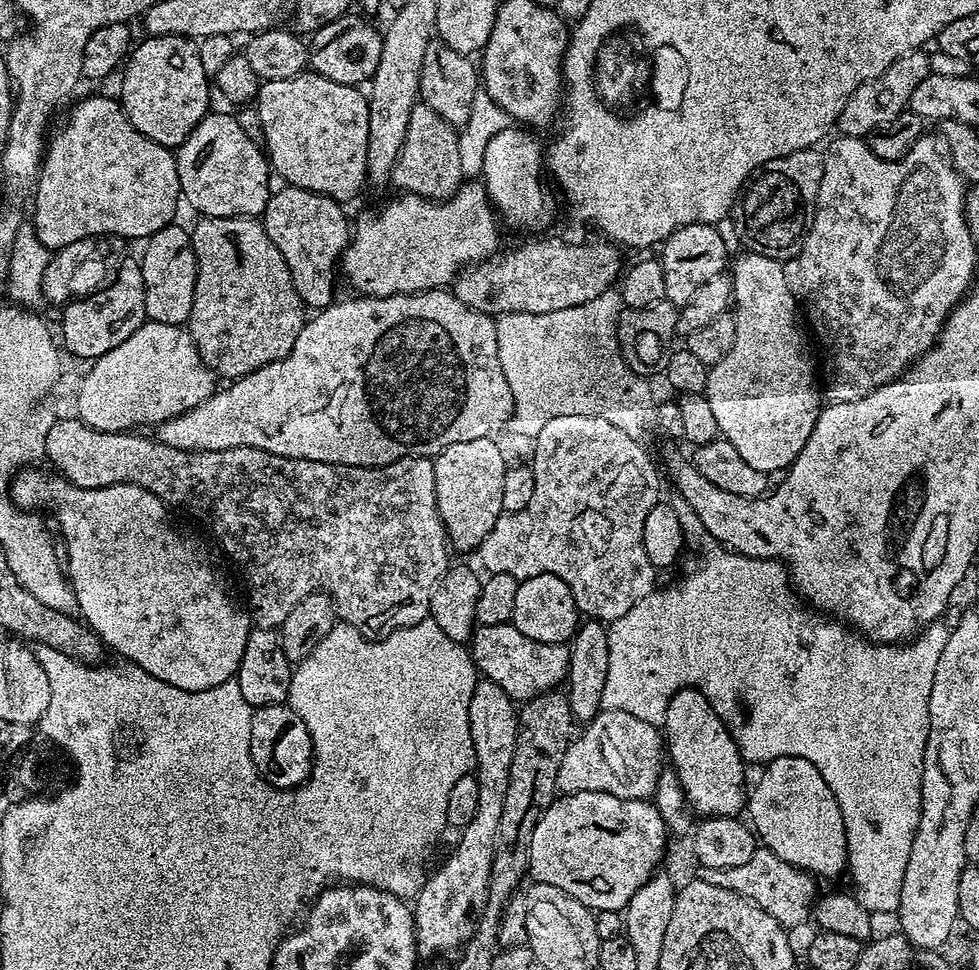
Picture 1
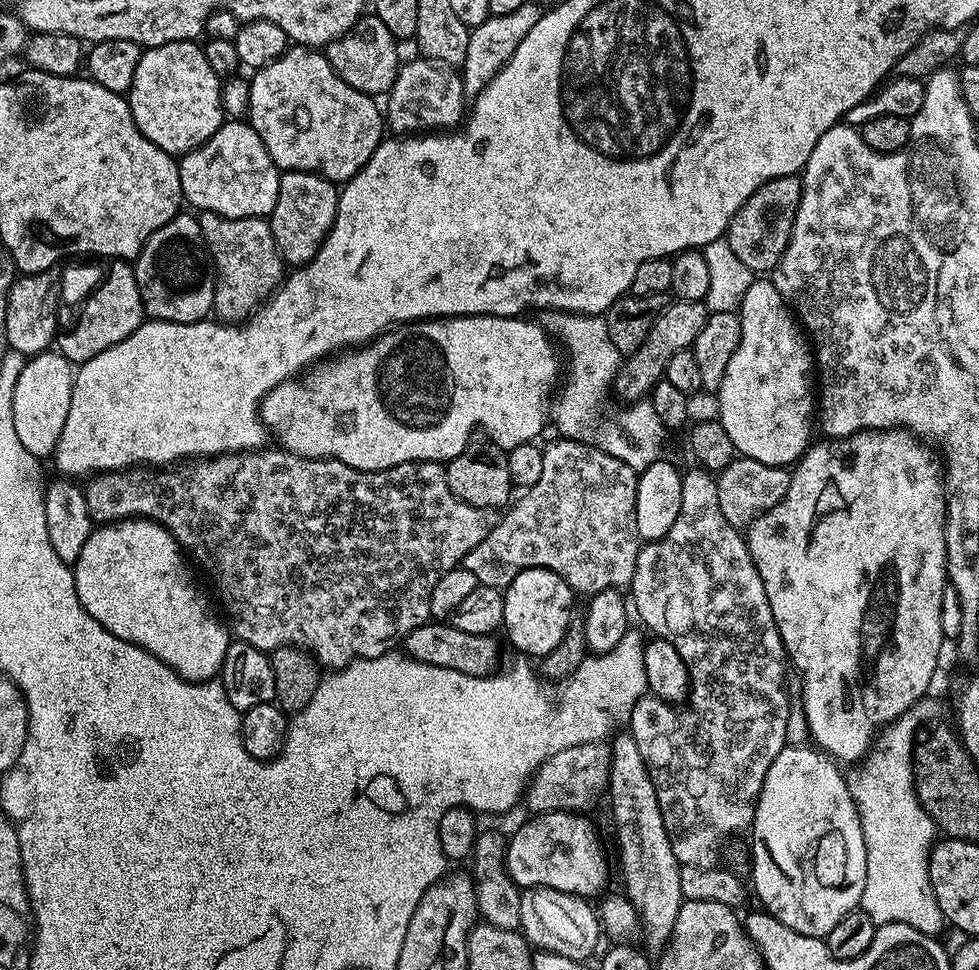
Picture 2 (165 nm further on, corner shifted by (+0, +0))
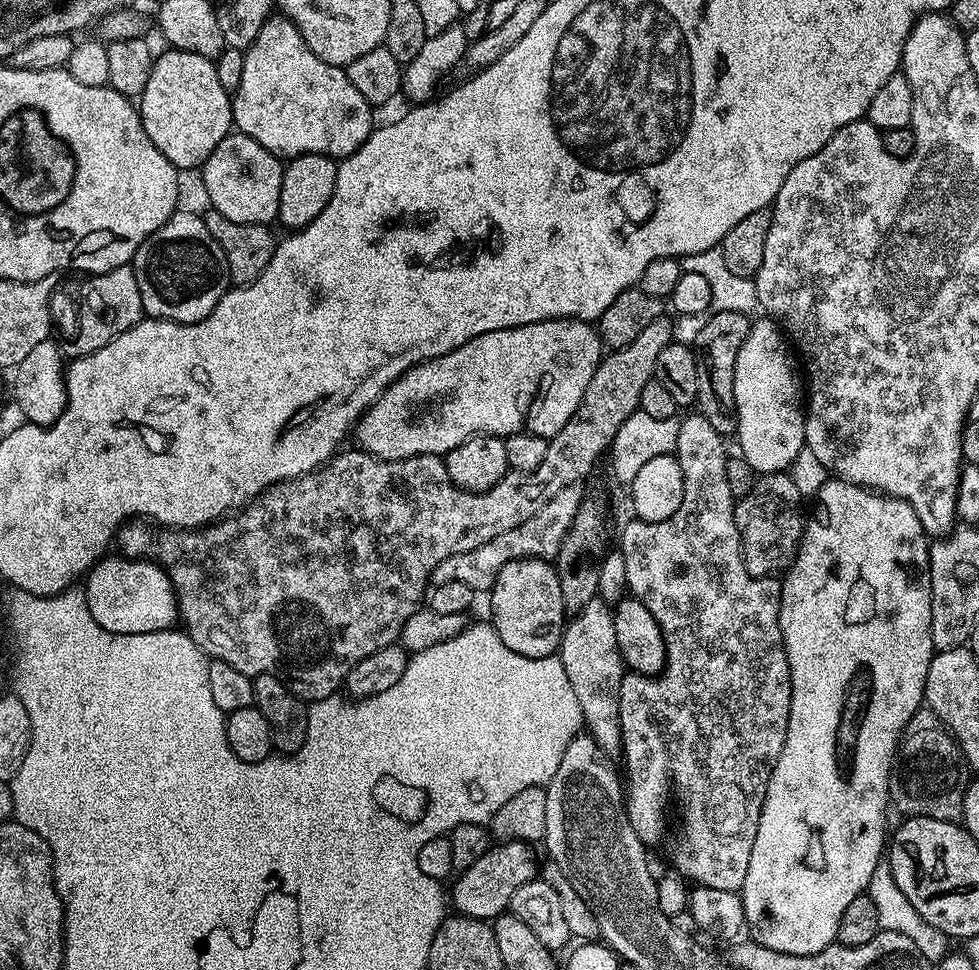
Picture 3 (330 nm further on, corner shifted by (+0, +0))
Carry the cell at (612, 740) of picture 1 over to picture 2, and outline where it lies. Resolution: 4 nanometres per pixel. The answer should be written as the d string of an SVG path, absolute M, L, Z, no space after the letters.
M604 742L595 744L581 744L578 748L567 748L554 754L547 762L536 769L527 789L526 804L528 800L529 813L542 812L571 812L573 810L588 810L599 796L605 795L608 787L608 767L612 765L612 753L609 745Z

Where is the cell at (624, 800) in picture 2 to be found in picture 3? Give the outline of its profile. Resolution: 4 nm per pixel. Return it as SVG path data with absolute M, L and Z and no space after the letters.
M597 598L586 602L580 613L564 625L558 659L566 670L566 678L570 678L570 686L574 686L574 694L578 694L580 714L590 735L607 756L616 758L622 752L618 694L622 678L626 675L626 665L618 650L618 638L614 638L612 613L613 609L604 600Z

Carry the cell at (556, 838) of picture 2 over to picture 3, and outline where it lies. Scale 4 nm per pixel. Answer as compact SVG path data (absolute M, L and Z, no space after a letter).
M506 840L489 847L468 869L455 877L456 885L450 888L450 904L461 916L473 916L475 920L495 921L511 905L514 890L537 879L536 852L531 843L522 840Z

